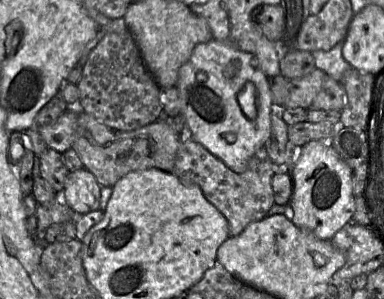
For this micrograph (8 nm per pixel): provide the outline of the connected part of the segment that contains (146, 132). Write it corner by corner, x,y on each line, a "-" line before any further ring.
82,111
78,114
72,148
79,155
84,168
94,174
101,186
113,187
118,180
133,171
157,168
172,172
179,142
178,132
164,121
155,121
133,131
115,132
94,116

